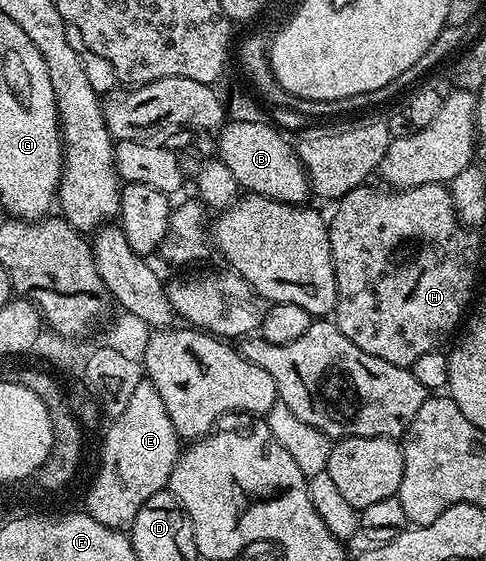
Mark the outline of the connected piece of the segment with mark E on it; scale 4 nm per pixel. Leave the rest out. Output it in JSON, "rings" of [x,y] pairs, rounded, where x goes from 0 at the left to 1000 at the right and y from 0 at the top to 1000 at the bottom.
{"rings":[[[294,679],[286,693],[278,693],[261,729],[253,729],[253,736],[245,736],[245,743],[222,758],[224,770],[208,790],[208,827],[202,829],[200,848],[175,882],[171,904],[187,922],[195,922],[195,929],[235,943],[257,943],[313,882],[346,870],[356,832],[364,827],[368,777],[360,758],[352,758],[352,743],[344,743],[344,729],[335,722],[335,711],[327,708],[327,693],[319,693],[319,686],[305,679]]]}

